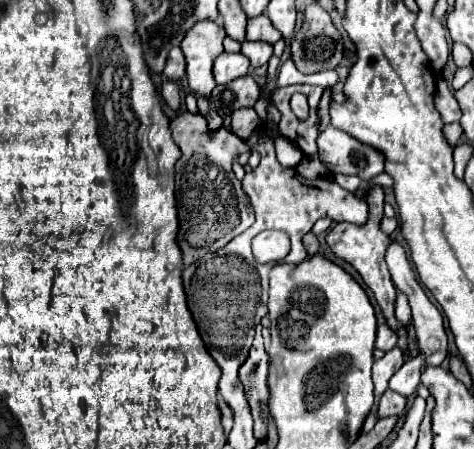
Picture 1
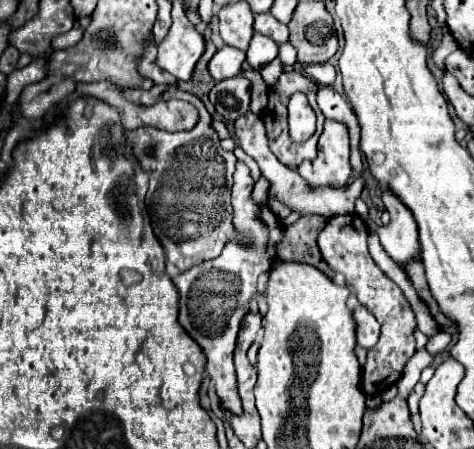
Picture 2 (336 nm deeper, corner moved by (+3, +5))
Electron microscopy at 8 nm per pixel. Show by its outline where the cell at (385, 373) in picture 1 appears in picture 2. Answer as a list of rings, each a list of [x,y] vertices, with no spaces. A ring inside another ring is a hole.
[[[356,213],[330,217],[326,227],[318,235],[318,247],[320,247],[322,259],[336,273],[344,275],[346,285],[356,293],[356,299],[380,323],[380,339],[368,351],[368,359],[362,369],[362,391],[366,395],[380,395],[382,391],[386,391],[386,387],[394,385],[400,379],[408,359],[416,351],[416,343],[414,343],[414,335],[412,335],[412,331],[416,327],[416,319],[410,309],[410,303],[406,301],[400,287],[394,281],[390,281],[380,271],[380,267],[372,261],[372,257],[368,253],[368,227]]]

